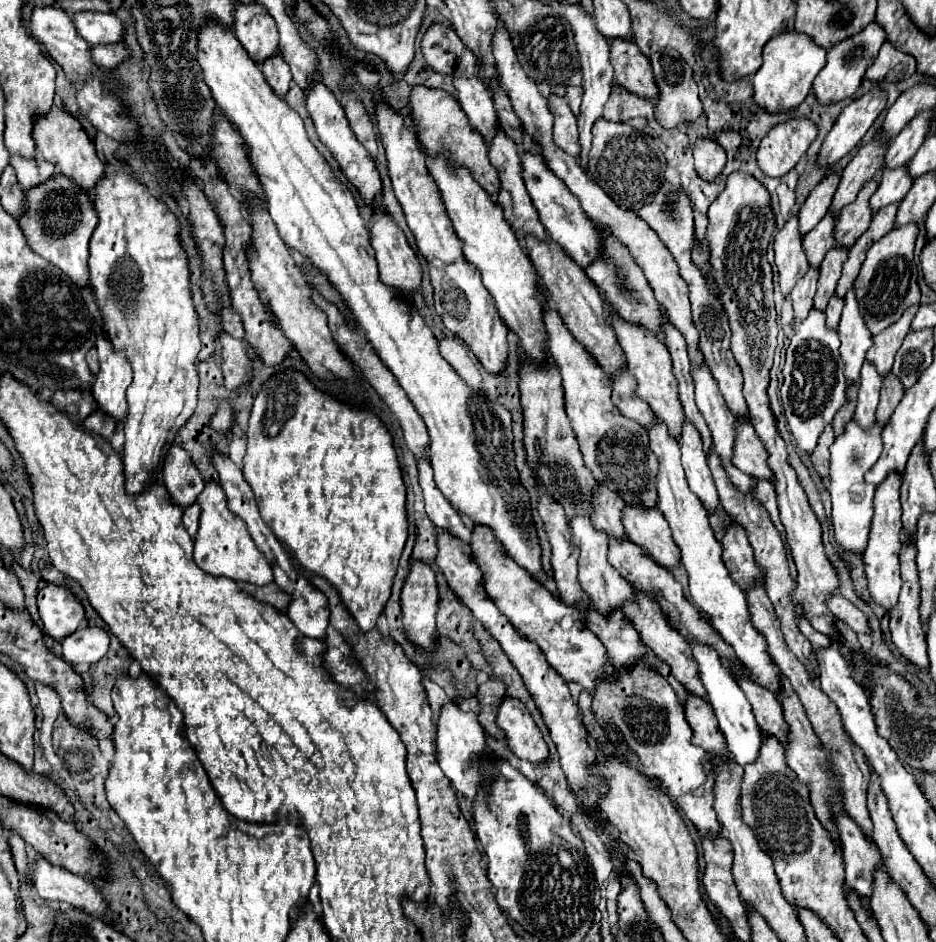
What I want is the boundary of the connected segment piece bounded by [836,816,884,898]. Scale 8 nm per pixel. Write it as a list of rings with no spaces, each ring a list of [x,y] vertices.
[[[842,816],[836,824],[846,864],[846,884],[854,888],[860,896],[870,898],[874,872],[884,868],[878,846],[874,846],[872,836],[866,836],[848,816]]]

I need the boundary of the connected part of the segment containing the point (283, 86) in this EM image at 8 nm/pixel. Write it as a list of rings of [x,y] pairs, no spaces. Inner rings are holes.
[[[272,56],[272,58],[268,58],[260,68],[262,68],[262,74],[264,74],[266,82],[270,84],[270,88],[272,88],[278,96],[288,94],[292,76],[290,76],[290,68],[288,68],[286,62],[282,60],[282,56]]]

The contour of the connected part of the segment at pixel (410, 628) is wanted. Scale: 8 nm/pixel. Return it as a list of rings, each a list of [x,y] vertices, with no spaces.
[[[412,562],[410,574],[402,588],[402,620],[408,638],[426,652],[436,650],[436,612],[438,588],[436,578],[426,564]]]

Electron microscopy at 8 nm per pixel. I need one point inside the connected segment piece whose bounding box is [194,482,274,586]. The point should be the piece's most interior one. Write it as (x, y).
(223, 546)

